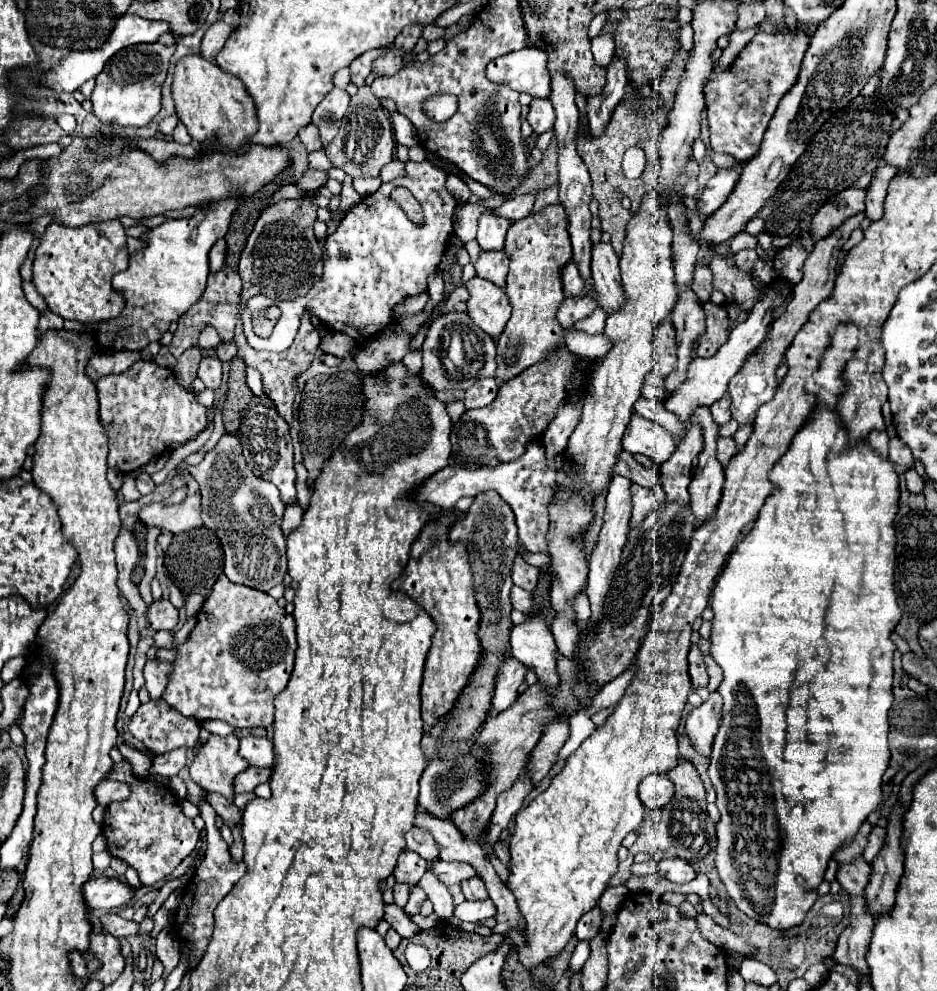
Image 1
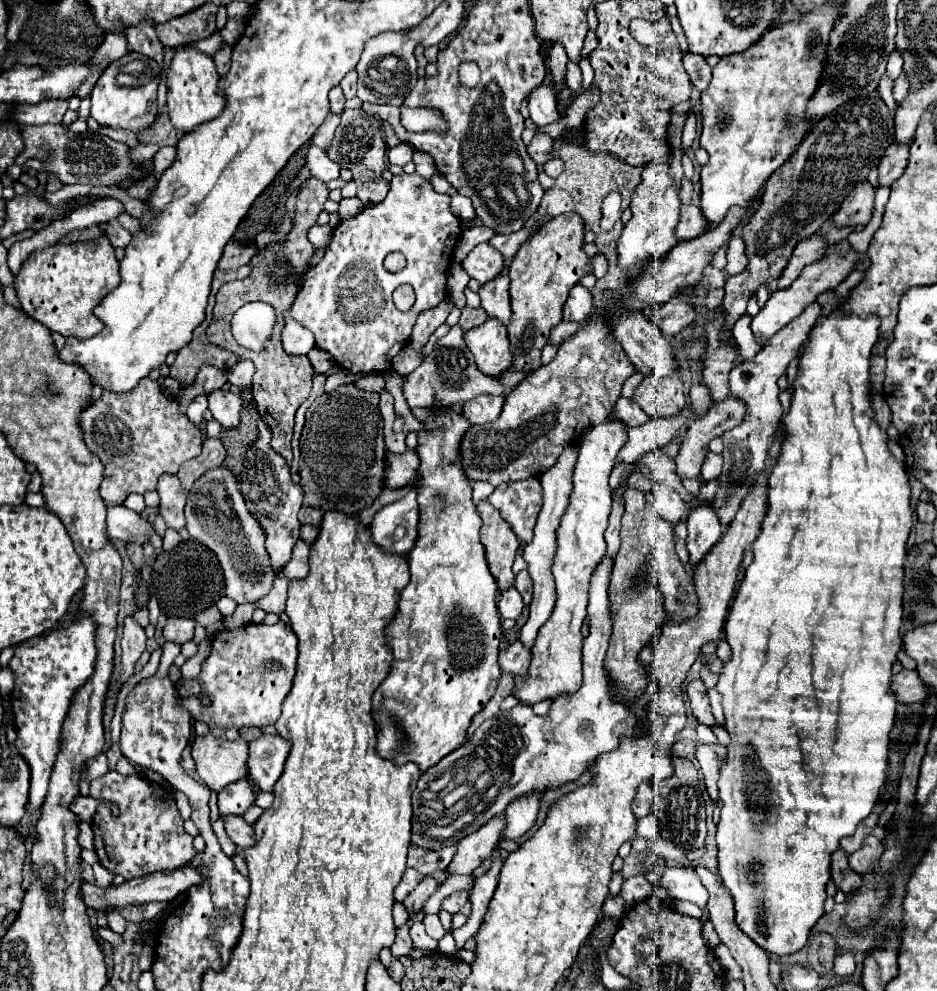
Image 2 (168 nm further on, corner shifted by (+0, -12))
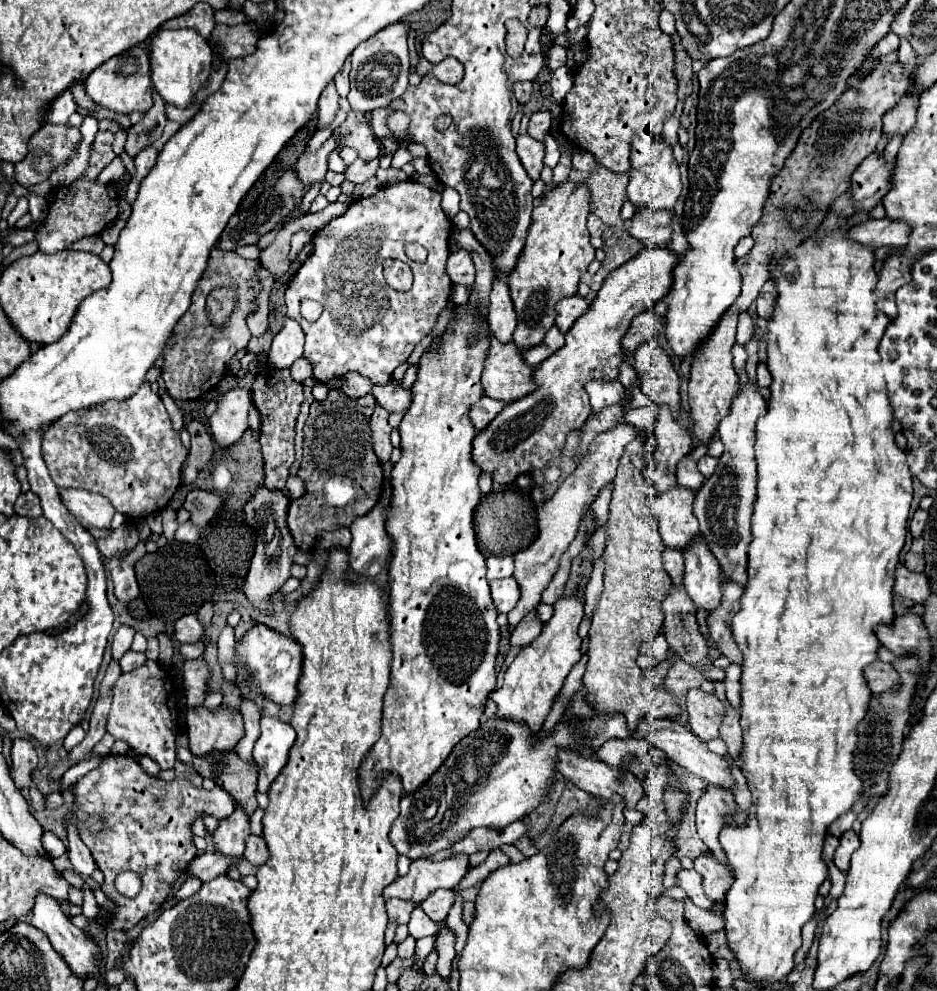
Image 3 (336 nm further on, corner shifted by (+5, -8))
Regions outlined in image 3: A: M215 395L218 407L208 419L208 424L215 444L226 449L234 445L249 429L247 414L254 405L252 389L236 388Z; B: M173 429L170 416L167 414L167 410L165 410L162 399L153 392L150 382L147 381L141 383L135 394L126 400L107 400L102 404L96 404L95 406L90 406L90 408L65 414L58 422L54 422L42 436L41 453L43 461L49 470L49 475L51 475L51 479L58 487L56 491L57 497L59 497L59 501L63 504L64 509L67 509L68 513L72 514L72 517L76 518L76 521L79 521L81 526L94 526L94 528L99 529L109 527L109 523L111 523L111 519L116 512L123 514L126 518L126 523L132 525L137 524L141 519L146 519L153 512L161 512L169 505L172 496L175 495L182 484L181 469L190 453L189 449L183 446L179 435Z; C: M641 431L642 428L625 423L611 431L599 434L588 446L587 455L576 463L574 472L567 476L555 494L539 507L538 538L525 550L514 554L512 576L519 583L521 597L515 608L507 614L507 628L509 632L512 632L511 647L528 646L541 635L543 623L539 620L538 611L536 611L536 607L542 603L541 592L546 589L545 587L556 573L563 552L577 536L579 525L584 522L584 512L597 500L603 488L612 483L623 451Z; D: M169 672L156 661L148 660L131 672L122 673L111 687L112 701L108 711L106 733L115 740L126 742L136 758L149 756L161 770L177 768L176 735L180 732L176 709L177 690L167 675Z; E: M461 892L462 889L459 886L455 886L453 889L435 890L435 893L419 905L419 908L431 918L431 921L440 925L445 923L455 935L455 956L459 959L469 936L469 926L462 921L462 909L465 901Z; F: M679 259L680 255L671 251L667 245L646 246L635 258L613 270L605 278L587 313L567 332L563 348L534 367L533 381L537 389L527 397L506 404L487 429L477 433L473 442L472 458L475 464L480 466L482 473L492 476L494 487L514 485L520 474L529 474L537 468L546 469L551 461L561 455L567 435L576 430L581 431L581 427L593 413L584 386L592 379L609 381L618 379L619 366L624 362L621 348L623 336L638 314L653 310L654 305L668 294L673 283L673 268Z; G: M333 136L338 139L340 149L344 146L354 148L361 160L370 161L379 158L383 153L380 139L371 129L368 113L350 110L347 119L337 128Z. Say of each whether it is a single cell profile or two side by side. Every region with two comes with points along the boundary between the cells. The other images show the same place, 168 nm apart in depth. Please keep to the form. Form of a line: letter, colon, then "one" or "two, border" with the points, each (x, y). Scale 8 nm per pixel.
A: one
B: two, border (58, 487), (75, 487), (100, 493), (110, 503), (114, 512)
C: two, border (535, 609), (531, 609), (512, 631)
D: one
E: two, border (453, 889), (454, 900), (444, 918), (445, 922)
F: one
G: one

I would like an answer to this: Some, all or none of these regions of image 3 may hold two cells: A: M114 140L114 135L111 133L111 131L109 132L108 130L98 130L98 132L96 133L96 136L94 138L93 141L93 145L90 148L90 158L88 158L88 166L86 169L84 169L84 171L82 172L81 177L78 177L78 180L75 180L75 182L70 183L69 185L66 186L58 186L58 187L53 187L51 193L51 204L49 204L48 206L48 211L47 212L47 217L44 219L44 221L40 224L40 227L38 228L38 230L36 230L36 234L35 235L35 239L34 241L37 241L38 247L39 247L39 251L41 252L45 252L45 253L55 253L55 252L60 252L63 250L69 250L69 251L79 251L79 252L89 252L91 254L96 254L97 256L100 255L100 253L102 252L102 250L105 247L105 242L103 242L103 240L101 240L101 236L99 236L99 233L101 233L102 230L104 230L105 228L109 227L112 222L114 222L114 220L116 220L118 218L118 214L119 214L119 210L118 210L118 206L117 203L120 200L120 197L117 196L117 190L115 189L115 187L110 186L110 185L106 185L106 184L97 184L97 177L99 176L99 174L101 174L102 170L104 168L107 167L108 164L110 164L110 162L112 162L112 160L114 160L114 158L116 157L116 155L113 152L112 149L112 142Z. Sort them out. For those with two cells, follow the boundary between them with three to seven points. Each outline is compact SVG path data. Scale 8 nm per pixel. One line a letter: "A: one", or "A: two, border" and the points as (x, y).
A: two, border (98, 234), (82, 237), (65, 248)

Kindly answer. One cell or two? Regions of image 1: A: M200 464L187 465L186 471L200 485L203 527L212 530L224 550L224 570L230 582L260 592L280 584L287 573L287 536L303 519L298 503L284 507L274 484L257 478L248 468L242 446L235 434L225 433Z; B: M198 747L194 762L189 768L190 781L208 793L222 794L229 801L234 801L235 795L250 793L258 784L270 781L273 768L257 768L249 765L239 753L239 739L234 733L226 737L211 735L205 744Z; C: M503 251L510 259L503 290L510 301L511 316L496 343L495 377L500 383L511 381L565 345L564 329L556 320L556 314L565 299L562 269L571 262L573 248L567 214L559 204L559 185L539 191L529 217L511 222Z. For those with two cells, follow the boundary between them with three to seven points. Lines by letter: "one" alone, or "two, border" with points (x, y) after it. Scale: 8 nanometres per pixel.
A: two, border (285, 507), (281, 517), (280, 529), (286, 537)
B: two, border (248, 764), (232, 780), (232, 788), (235, 794)
C: two, border (558, 203), (548, 205), (529, 215)

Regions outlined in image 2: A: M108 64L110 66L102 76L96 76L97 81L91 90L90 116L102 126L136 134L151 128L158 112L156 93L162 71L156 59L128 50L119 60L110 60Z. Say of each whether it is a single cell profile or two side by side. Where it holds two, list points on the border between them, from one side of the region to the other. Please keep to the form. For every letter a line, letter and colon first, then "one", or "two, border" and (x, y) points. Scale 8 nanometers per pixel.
A: one

